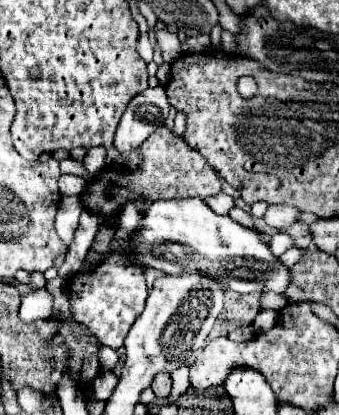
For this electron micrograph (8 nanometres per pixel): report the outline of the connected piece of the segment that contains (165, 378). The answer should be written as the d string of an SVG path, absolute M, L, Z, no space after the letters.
M157 373L153 377L151 389L159 399L167 399L171 395L171 375L169 373Z

